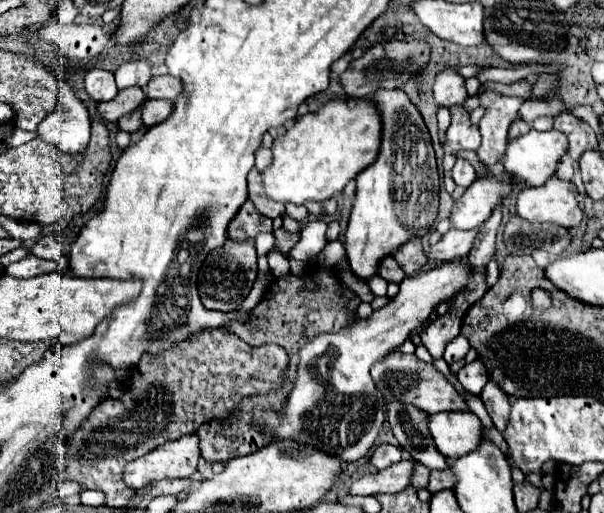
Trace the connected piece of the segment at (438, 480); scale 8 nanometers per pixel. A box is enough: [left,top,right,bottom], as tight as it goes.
[428,467,454,495]

